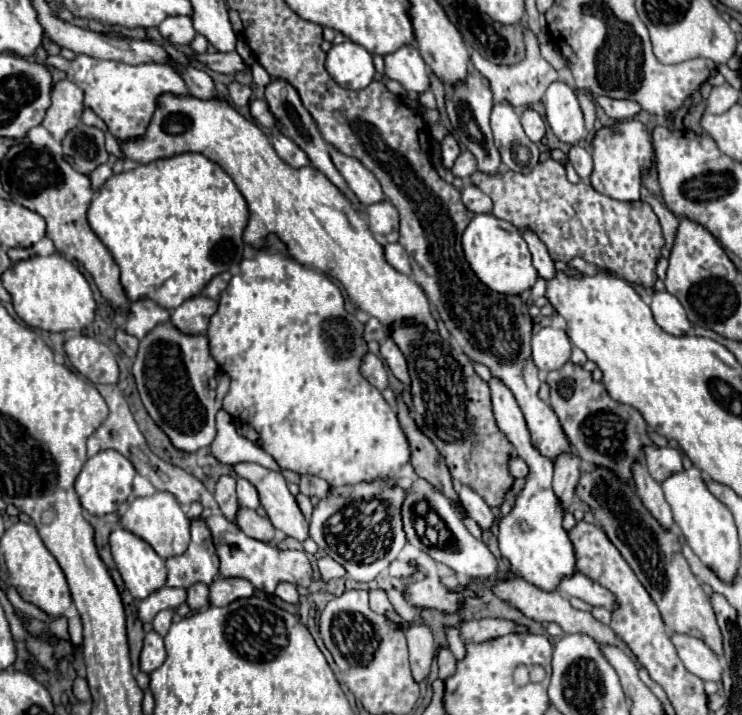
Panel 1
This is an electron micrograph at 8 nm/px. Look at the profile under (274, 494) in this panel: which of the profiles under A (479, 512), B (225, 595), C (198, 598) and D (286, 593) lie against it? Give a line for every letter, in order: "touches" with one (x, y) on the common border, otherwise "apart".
A: apart
B: apart
C: apart
D: apart

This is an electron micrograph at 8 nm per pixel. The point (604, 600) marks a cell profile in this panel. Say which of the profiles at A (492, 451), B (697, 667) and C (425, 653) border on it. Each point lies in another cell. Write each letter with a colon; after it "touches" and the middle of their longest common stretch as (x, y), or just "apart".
A: apart
B: apart
C: apart

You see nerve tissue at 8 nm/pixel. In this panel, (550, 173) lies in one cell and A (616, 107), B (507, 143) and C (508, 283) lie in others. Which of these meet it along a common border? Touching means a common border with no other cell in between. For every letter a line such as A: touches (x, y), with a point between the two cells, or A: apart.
A: apart
B: touches (519, 172)
C: touches (506, 220)

